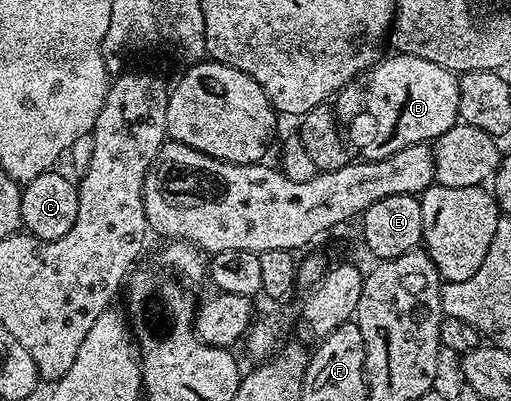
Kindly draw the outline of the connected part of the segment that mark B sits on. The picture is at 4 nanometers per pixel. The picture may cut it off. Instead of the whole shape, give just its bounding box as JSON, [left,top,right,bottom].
[334,54,460,160]

